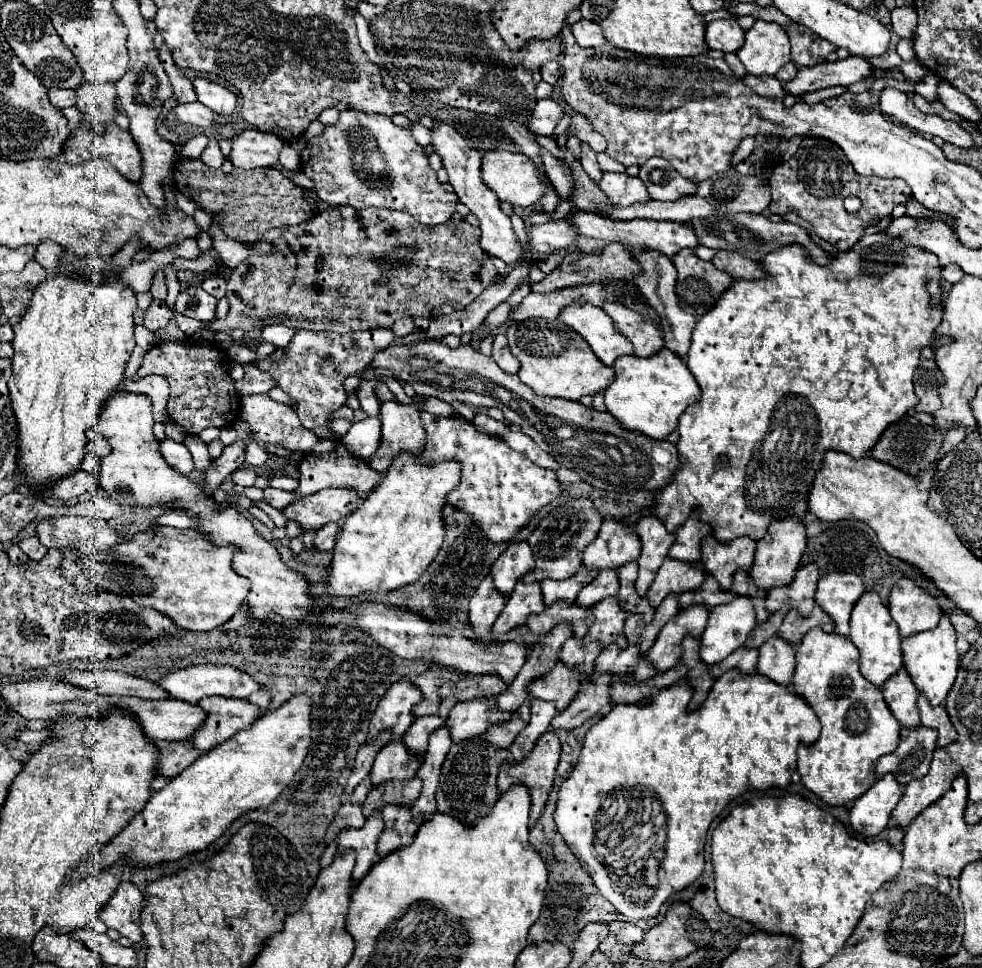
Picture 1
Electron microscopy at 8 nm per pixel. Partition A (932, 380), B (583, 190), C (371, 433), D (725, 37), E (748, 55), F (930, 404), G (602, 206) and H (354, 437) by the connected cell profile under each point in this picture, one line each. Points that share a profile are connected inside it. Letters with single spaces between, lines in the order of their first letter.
A F
B G
C H
D
E

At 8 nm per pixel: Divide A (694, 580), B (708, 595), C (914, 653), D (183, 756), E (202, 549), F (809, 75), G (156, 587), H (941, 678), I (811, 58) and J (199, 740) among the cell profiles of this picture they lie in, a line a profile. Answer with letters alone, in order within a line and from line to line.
A
B
C H
D
E G
F
I
J

